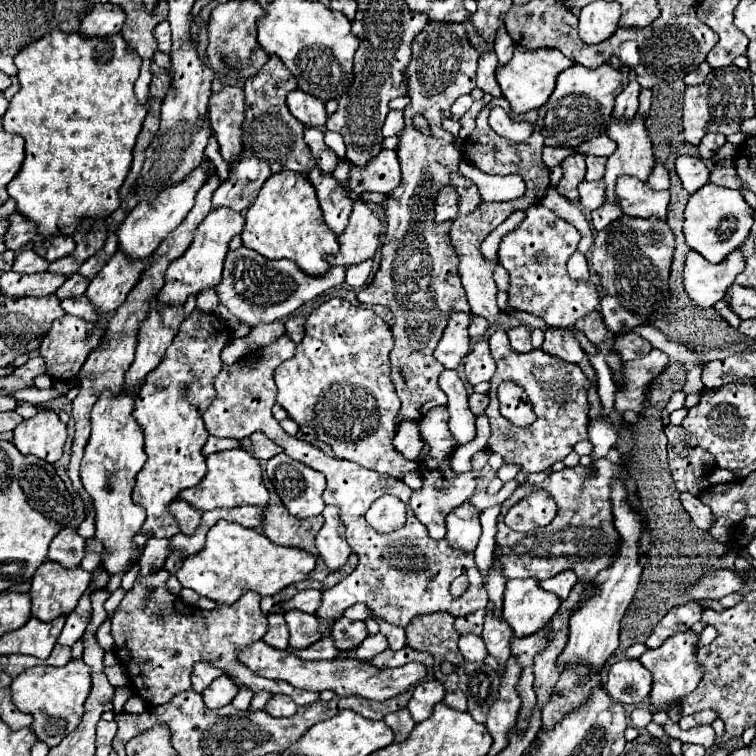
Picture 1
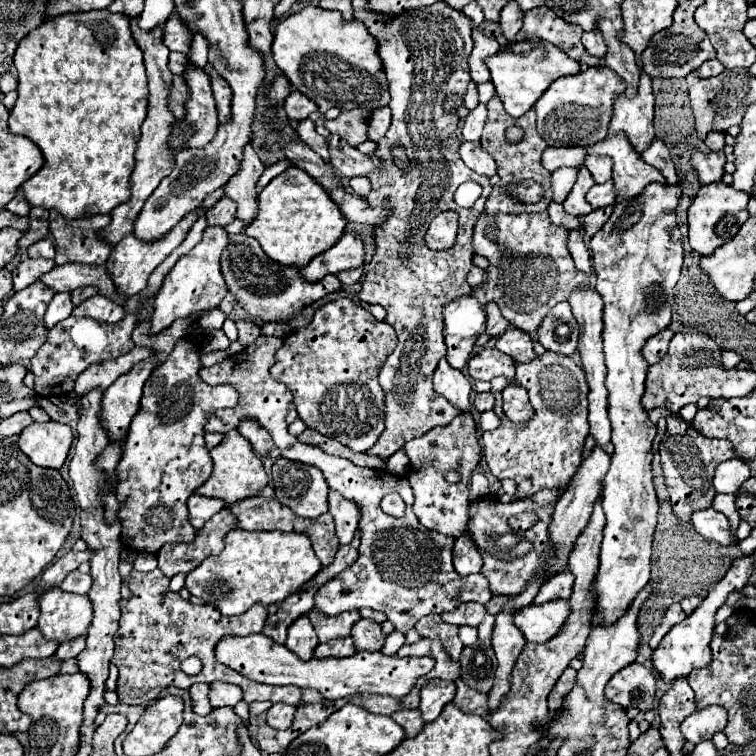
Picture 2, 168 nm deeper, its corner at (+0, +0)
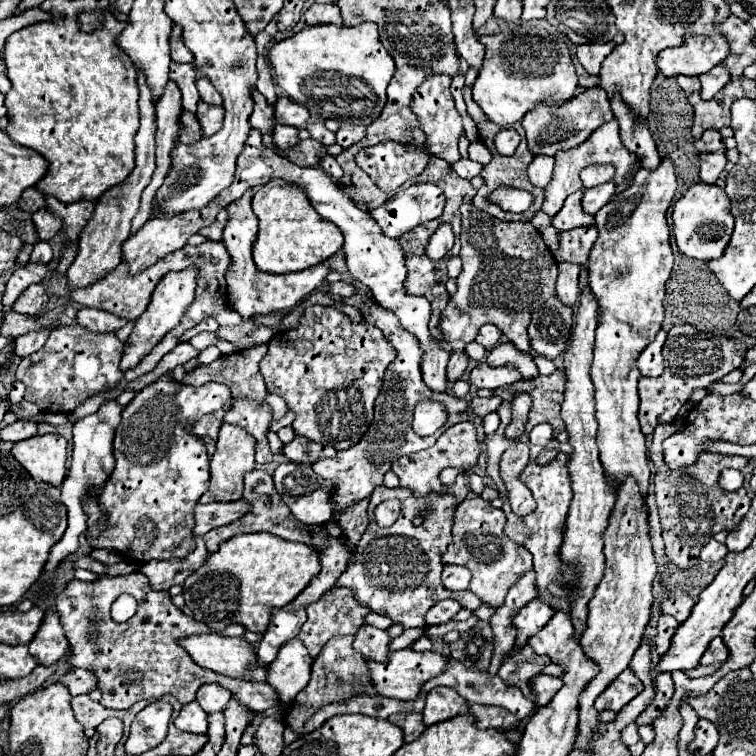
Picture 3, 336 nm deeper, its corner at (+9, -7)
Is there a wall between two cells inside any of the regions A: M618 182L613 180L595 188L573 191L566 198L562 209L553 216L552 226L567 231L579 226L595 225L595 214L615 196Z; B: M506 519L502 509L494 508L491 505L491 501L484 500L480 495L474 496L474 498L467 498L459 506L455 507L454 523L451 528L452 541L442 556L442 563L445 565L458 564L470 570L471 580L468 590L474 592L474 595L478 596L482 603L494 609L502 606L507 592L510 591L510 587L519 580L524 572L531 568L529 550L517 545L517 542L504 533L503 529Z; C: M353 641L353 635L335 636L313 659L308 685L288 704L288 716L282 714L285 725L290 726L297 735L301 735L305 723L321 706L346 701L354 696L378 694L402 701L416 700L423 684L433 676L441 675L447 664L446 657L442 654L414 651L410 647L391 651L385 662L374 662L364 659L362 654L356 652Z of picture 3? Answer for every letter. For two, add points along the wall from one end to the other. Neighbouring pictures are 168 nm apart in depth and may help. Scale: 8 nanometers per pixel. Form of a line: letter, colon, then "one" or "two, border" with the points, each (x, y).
A: two, border (584, 189), (581, 206), (594, 216)
B: one
C: two, border (367, 660), (366, 668), (369, 680), (377, 693)

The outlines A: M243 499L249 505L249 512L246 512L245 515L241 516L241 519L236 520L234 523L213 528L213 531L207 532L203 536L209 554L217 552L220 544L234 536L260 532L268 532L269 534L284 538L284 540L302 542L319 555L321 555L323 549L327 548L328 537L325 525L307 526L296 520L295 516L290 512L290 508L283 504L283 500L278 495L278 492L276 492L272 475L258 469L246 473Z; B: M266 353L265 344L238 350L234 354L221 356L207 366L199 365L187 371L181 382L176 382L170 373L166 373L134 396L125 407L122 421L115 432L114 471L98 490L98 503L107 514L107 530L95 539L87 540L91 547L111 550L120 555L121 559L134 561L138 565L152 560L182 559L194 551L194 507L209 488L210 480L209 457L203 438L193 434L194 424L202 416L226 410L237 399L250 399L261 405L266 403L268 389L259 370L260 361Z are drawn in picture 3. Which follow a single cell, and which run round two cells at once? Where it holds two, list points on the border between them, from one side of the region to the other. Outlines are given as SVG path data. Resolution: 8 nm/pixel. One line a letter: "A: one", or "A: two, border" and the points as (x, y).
A: one
B: two, border (181, 382), (197, 386), (208, 381), (223, 383), (230, 390), (228, 404)

